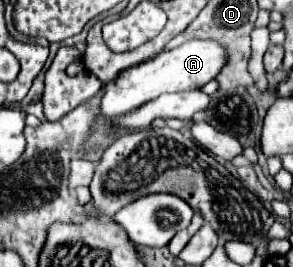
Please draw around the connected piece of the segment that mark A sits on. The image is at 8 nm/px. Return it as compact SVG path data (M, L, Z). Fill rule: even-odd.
M189 41L177 49L163 51L149 61L127 67L111 83L103 87L101 115L117 117L117 115L129 113L131 109L159 97L161 93L199 89L201 85L209 83L221 71L221 67L225 65L225 59L227 59L225 51L215 41Z

